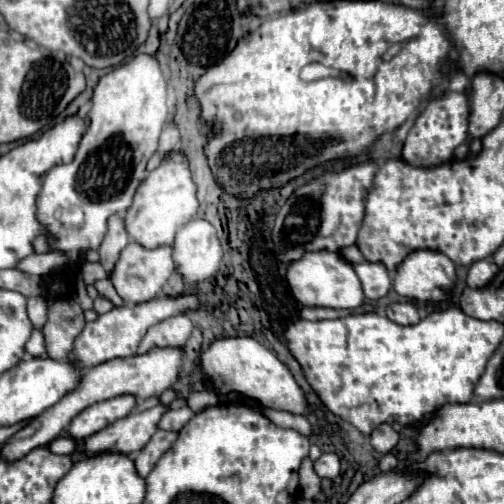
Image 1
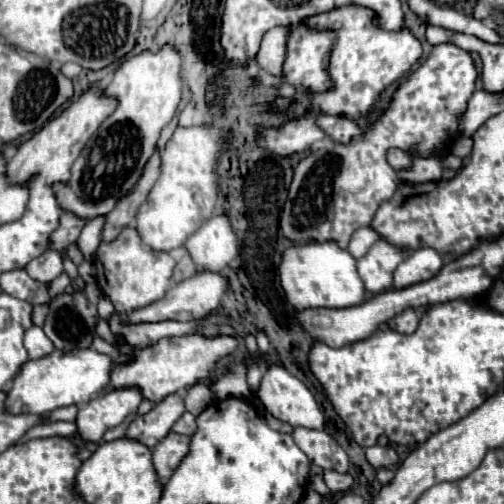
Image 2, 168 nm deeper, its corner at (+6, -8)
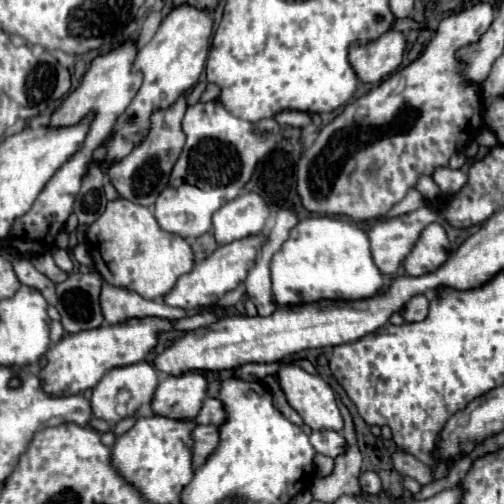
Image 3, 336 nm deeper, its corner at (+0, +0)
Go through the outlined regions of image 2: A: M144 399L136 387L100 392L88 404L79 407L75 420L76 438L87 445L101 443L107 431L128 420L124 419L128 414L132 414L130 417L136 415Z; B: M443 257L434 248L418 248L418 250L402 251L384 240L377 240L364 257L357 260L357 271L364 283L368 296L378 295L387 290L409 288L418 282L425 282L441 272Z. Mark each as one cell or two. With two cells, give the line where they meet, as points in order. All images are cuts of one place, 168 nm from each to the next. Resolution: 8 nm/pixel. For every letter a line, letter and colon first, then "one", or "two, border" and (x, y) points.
A: one
B: two, border (410, 252), (393, 270), (393, 288)

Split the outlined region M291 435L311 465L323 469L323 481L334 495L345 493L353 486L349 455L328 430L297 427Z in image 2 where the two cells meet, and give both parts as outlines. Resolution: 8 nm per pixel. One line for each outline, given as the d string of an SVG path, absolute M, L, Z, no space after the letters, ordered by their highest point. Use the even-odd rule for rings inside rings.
M297 427L291 435L298 448L308 456L311 465L340 474L351 472L349 455L328 430Z
M326 469L323 470L322 478L334 495L345 493L354 484L354 474L352 472L340 474L335 470Z

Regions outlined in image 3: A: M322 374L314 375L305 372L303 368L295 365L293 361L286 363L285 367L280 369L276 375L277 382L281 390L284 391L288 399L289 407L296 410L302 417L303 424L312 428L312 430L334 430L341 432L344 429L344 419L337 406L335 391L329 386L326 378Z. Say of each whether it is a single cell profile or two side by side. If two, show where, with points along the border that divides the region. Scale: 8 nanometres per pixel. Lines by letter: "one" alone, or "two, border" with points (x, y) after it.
A: one

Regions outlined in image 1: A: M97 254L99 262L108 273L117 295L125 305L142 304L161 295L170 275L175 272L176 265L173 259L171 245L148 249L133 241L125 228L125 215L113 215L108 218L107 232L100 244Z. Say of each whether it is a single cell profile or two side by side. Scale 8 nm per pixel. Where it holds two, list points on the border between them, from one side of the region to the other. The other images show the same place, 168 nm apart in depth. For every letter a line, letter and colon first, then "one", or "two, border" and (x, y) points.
A: two, border (132, 240), (119, 253), (109, 275)

